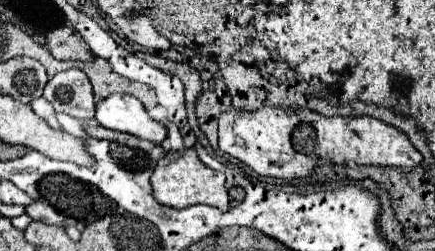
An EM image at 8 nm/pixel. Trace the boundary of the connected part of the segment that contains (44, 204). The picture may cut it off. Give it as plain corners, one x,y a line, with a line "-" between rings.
34,201
26,207
26,213
36,219
36,221
42,221
42,223
50,223
50,225
62,225
64,223
64,215
60,211
56,211
48,201

